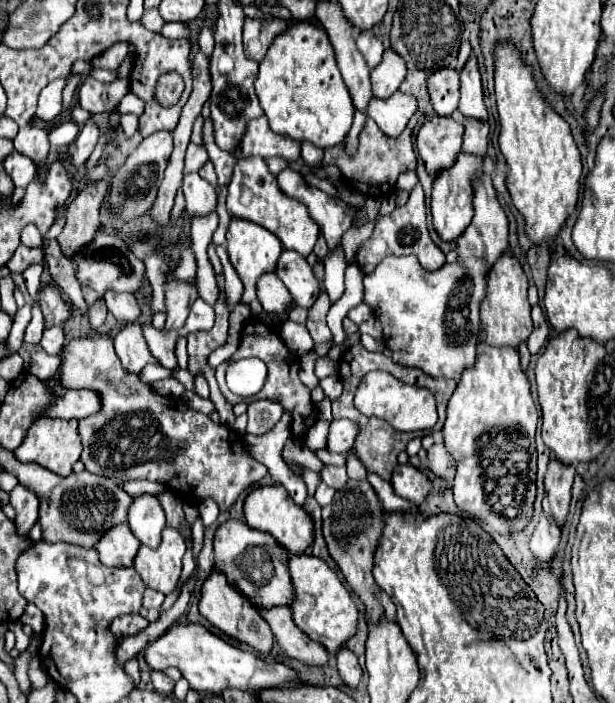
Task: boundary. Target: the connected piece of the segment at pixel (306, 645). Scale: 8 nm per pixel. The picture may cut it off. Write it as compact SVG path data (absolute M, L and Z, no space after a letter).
M276 606L274 610L260 610L270 624L280 650L308 666L328 664L328 652L320 642L310 640L292 620L292 610L288 606Z

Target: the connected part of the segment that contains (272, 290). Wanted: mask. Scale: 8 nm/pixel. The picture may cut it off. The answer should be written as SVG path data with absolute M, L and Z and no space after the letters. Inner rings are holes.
M275 272L267 273L256 282L256 294L266 312L276 312L284 314L286 306L290 304L290 292L286 290L283 282L277 277Z

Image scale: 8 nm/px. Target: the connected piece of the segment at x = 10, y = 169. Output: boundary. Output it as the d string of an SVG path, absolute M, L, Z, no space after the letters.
M14 151L5 158L4 168L14 180L16 190L10 198L10 202L12 202L12 206L16 206L24 198L28 182L35 177L36 166L34 166L32 160L28 160L26 156Z

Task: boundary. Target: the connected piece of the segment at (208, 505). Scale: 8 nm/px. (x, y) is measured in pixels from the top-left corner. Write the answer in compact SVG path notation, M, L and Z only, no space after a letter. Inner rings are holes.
M212 499L202 500L198 509L205 526L211 525L220 513L218 505Z

